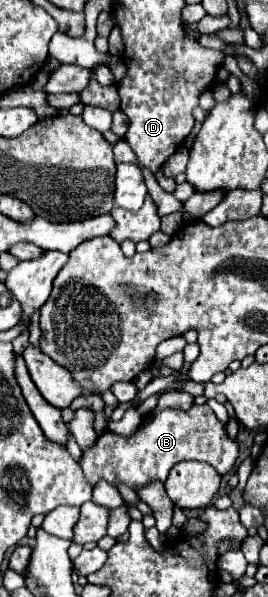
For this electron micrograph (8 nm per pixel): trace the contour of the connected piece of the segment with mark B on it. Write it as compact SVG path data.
M164 409L158 415L150 415L142 419L138 431L134 437L124 439L112 431L106 431L98 437L96 445L84 451L80 467L86 475L86 479L96 485L100 479L110 481L116 485L118 481L124 481L128 487L142 487L150 483L152 479L166 481L170 469L180 461L206 461L210 463L220 475L226 475L232 471L236 457L238 457L238 445L236 441L230 441L226 435L226 427L220 425L220 421L184 421L186 411L178 409Z

